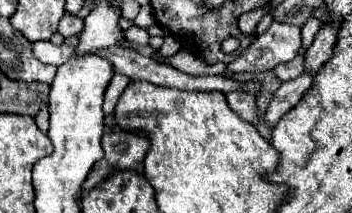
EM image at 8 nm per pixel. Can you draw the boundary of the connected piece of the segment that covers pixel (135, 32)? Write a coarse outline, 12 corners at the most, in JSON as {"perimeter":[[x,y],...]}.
{"perimeter":[[133,26],[124,31],[129,42],[139,46],[149,44],[149,34],[145,28]]}

